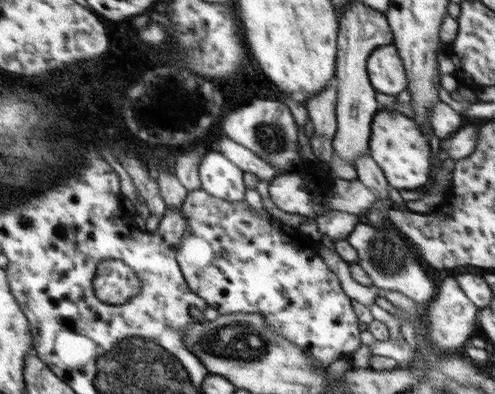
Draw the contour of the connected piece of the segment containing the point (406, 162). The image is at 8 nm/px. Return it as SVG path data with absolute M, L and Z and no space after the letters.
M381 107L371 127L369 153L384 170L390 186L397 189L417 190L430 180L430 156L432 148L428 138L420 132L418 124L392 107Z

